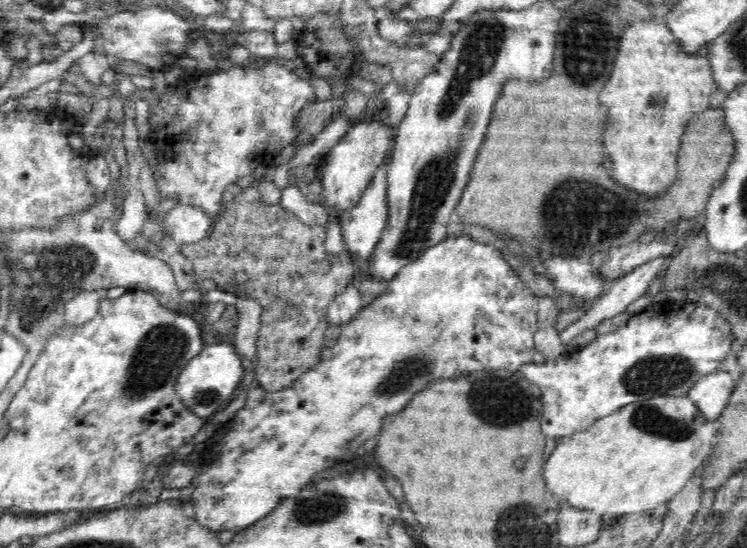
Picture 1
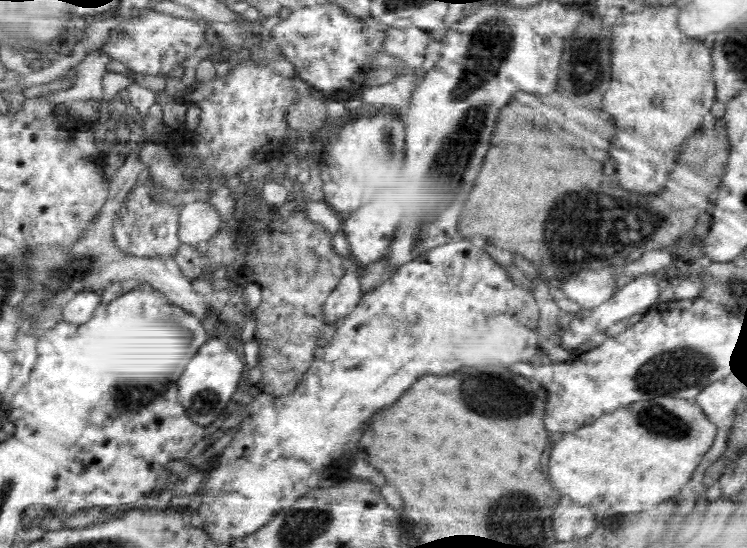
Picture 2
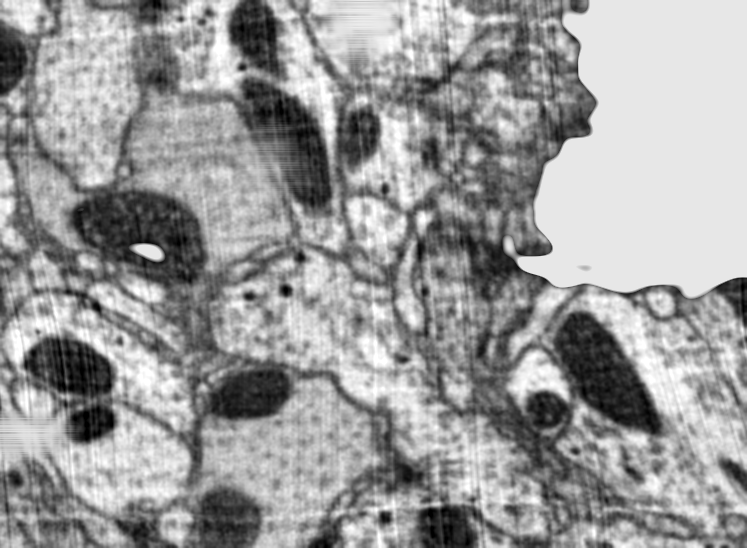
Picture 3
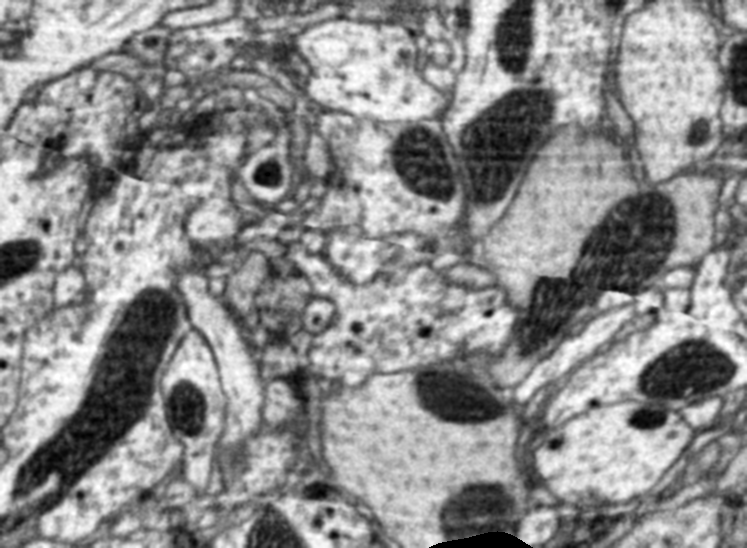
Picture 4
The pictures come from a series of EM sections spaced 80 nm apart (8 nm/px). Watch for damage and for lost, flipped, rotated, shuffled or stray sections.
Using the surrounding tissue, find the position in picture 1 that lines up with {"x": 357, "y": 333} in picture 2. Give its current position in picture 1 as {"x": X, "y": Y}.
{"x": 364, "y": 336}

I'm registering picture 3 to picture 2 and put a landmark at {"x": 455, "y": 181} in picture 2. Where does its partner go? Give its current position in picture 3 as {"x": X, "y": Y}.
{"x": 296, "y": 173}

